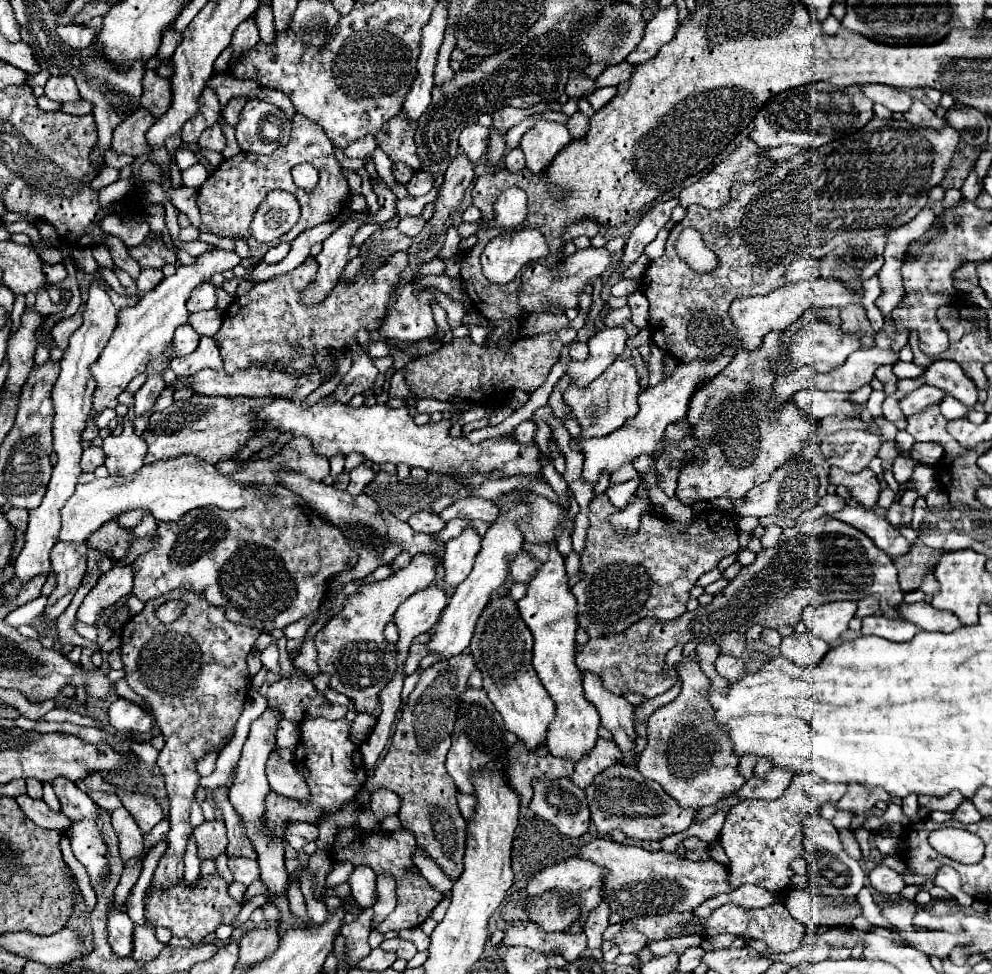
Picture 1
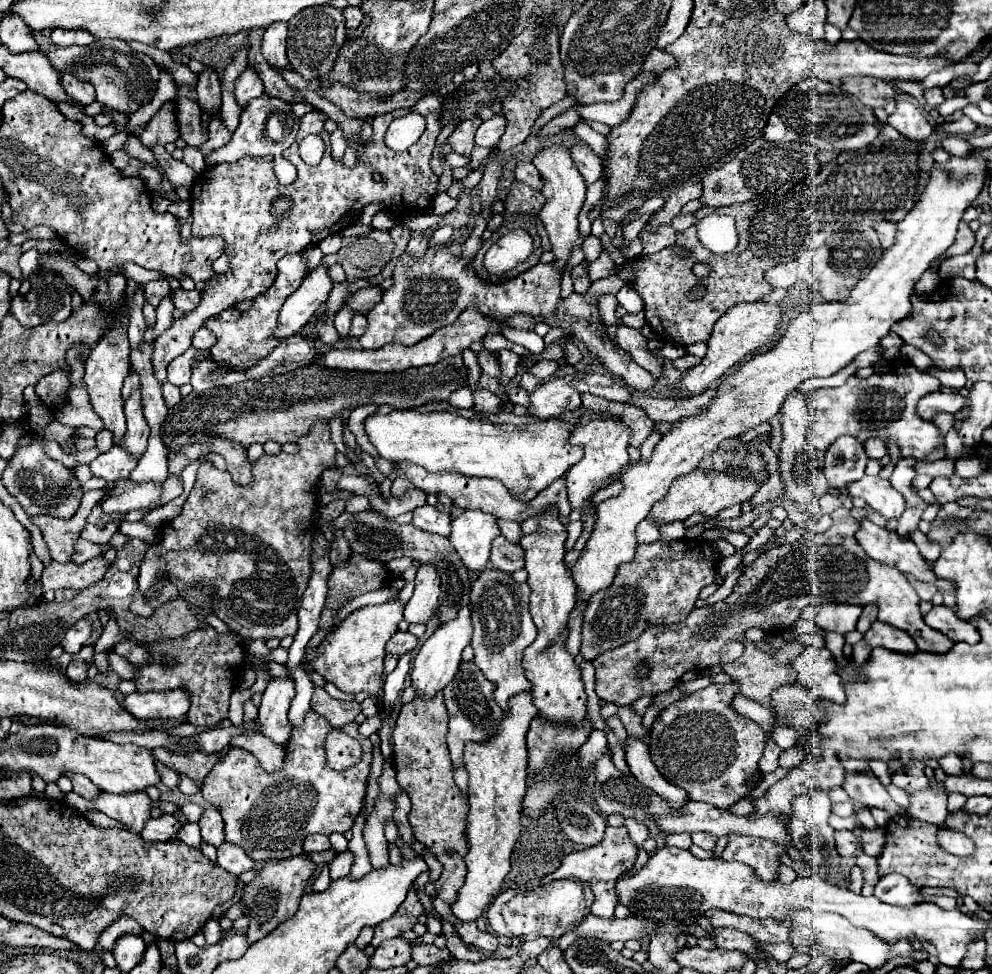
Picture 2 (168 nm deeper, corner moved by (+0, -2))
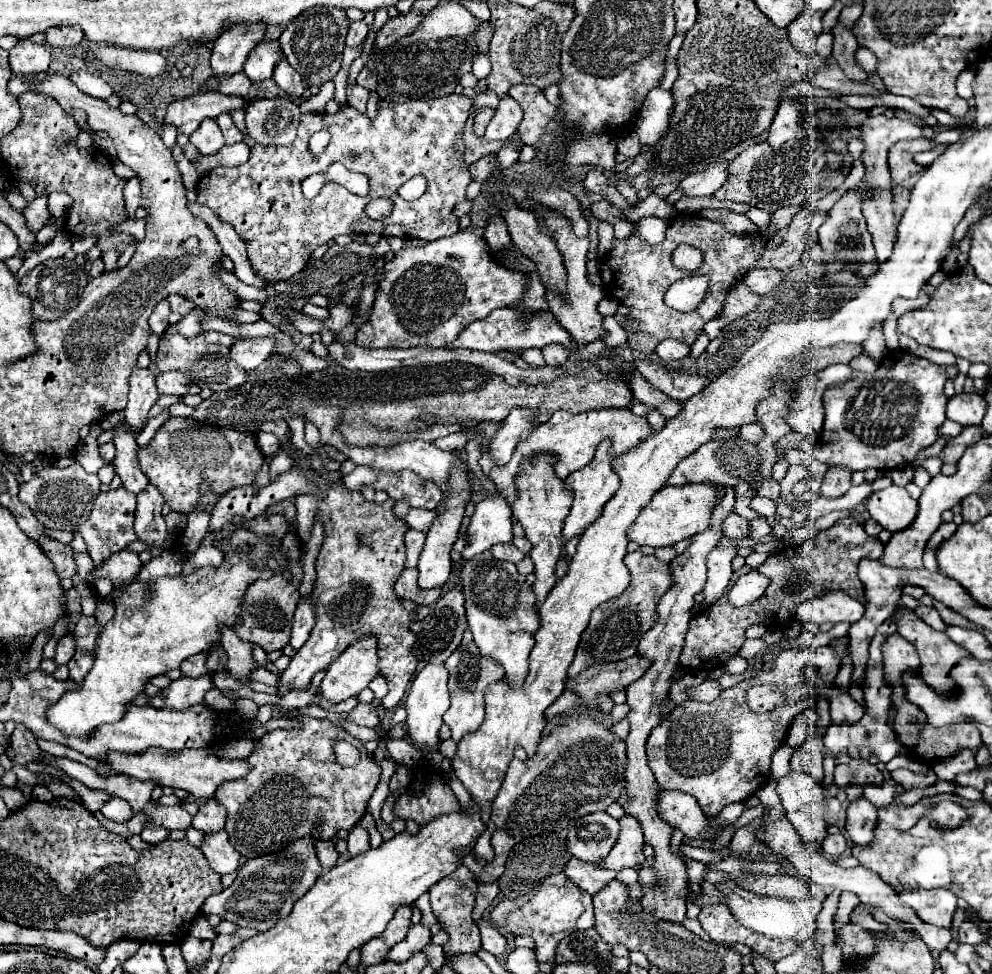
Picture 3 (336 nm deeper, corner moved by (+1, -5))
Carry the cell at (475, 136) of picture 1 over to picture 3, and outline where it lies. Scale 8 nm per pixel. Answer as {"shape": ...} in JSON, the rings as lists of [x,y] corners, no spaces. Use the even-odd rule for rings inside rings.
{"shape":[[[504,98],[504,100],[500,100],[500,104],[496,108],[494,118],[486,126],[484,138],[486,140],[502,140],[504,142],[516,132],[520,120],[522,120],[520,106],[512,98]]]}

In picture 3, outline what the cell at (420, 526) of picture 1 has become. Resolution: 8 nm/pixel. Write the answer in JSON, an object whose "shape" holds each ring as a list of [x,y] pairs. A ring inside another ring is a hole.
{"shape":[[[410,510],[408,512],[408,516],[406,516],[406,524],[410,526],[410,528],[414,528],[414,530],[420,530],[420,532],[428,532],[430,528],[432,528],[432,524],[434,524],[434,520],[436,520],[436,512],[434,510]]]}

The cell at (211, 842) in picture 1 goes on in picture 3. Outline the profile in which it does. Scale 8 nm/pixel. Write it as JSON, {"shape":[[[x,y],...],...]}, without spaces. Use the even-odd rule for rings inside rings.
{"shape":[[[208,800],[204,806],[200,806],[200,810],[196,812],[192,826],[204,834],[214,834],[224,830],[224,820],[226,820],[226,812],[224,808],[220,808],[220,804],[216,804],[214,800]]]}

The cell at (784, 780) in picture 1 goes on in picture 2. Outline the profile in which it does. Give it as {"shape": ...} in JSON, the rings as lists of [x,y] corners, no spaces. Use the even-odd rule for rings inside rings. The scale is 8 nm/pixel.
{"shape":[[[795,745],[795,747],[789,747],[789,749],[785,749],[783,753],[781,753],[781,757],[779,757],[779,763],[781,763],[781,767],[785,767],[785,769],[793,769],[793,767],[797,767],[801,761],[803,761],[803,749],[801,749],[801,745]]]}

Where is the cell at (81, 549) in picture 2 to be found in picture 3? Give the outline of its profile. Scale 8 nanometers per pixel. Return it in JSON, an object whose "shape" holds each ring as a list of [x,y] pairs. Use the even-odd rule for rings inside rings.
{"shape":[[[40,540],[42,550],[46,556],[54,562],[54,570],[60,578],[72,578],[76,574],[76,562],[74,562],[74,550],[70,544],[62,544],[58,540]]]}

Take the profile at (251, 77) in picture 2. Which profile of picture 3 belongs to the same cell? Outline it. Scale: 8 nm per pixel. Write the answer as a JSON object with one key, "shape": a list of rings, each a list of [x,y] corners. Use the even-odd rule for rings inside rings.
{"shape":[[[266,42],[258,44],[250,56],[244,62],[244,74],[252,82],[262,82],[272,76],[272,70],[276,66],[276,60],[282,58],[282,50],[278,42]]]}

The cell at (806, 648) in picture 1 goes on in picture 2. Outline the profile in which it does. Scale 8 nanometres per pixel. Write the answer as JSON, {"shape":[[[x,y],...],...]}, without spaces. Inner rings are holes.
{"shape":[[[807,647],[803,655],[793,661],[793,669],[797,671],[797,681],[805,689],[809,689],[813,697],[833,703],[845,703],[845,689],[841,685],[837,663],[831,651]]]}

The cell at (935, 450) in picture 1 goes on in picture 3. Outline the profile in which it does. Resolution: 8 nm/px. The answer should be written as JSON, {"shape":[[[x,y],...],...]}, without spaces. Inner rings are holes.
{"shape":[[[894,350],[874,374],[858,374],[846,384],[832,386],[824,392],[824,432],[820,434],[820,442],[814,444],[814,456],[822,464],[848,464],[852,470],[866,470],[874,466],[876,470],[892,470],[902,468],[914,462],[920,450],[934,444],[938,438],[938,428],[946,420],[946,396],[944,384],[955,379],[959,369],[957,365],[941,366],[930,364],[928,360],[918,360],[912,354],[902,350]]]}

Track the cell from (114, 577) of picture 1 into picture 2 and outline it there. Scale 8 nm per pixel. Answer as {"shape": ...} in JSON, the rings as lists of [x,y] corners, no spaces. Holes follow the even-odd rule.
{"shape":[[[81,619],[77,621],[73,627],[69,627],[69,631],[65,633],[65,637],[61,639],[61,647],[67,653],[77,653],[91,637],[93,633],[93,623],[91,619]]]}

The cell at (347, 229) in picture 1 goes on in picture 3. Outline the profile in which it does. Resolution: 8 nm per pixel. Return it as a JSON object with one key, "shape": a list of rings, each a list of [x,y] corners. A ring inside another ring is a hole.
{"shape":[[[274,336],[236,340],[230,348],[232,360],[236,360],[244,370],[256,370],[278,350],[278,340]]]}

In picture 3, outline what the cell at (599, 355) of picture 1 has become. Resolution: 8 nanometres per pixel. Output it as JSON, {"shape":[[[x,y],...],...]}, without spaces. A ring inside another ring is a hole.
{"shape":[[[514,408],[492,438],[492,460],[496,460],[498,464],[506,464],[512,458],[516,444],[526,440],[538,426],[536,418],[538,410],[534,412],[532,408]]]}

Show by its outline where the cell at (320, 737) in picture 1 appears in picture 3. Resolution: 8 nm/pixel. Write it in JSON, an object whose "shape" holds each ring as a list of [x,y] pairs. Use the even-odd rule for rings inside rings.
{"shape":[[[296,716],[294,720],[300,722],[300,728],[282,728],[258,738],[252,754],[244,758],[250,764],[250,772],[244,778],[222,782],[214,794],[214,800],[228,812],[226,832],[232,840],[232,846],[244,858],[258,858],[264,854],[280,852],[304,836],[312,836],[316,828],[320,828],[320,840],[334,838],[338,830],[354,828],[366,814],[368,800],[378,786],[380,766],[374,764],[372,756],[366,752],[360,740],[356,740],[344,728],[334,726],[330,720],[316,720],[308,716]],[[334,740],[348,740],[350,744],[354,744],[362,752],[362,762],[354,768],[336,764],[332,754]]]}

